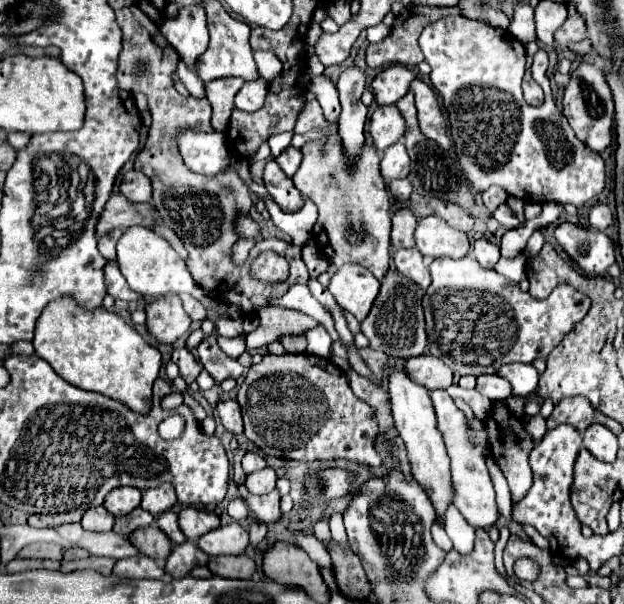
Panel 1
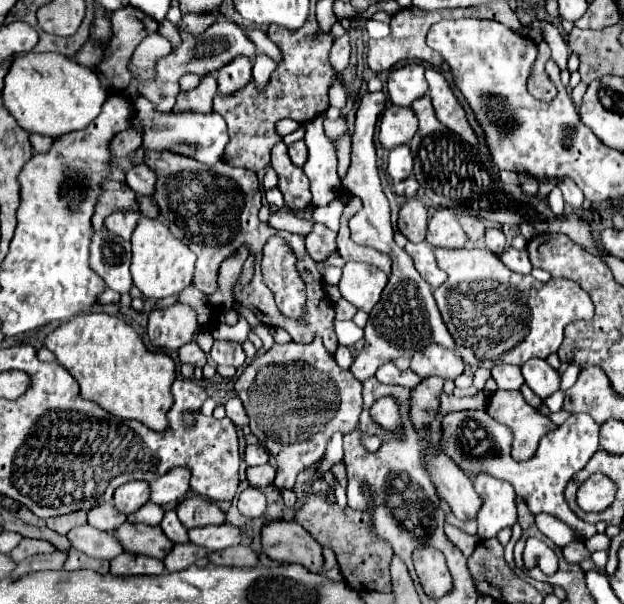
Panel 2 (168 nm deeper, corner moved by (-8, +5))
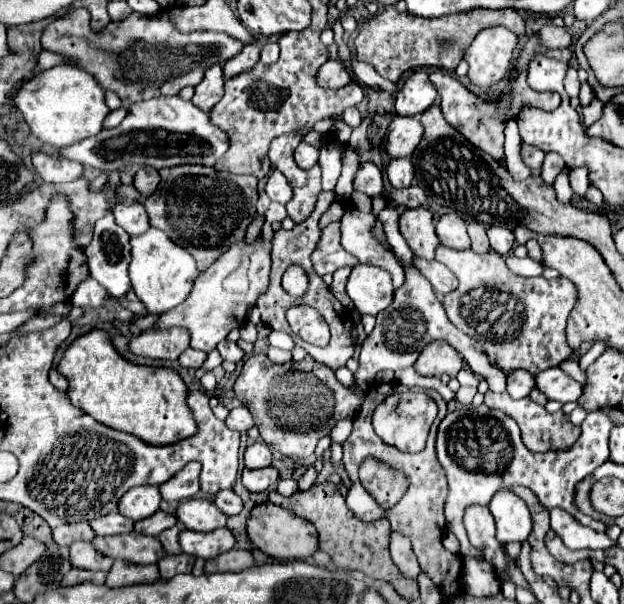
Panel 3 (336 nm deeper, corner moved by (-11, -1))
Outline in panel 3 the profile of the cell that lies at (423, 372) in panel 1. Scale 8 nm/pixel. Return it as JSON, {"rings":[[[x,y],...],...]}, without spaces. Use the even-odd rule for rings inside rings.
{"rings":[[[434,341],[422,349],[414,369],[418,375],[426,377],[440,377],[444,373],[456,377],[456,373],[462,369],[462,355],[450,343]]]}

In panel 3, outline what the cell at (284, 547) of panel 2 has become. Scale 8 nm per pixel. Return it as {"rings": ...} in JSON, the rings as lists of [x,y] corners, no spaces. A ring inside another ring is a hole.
{"rings":[[[268,501],[254,505],[246,521],[246,533],[262,553],[276,559],[306,559],[306,557],[312,557],[314,551],[318,551],[316,527],[310,521],[294,515],[292,511],[272,505]]]}

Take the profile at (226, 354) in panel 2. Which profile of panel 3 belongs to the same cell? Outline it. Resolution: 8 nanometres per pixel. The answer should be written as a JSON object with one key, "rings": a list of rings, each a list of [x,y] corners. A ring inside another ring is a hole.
{"rings":[[[228,339],[220,341],[220,343],[216,345],[216,349],[218,349],[218,353],[222,355],[222,359],[226,359],[226,361],[238,363],[238,361],[242,361],[242,357],[244,357],[244,351],[242,351],[236,343],[232,343],[232,341],[228,341]]]}

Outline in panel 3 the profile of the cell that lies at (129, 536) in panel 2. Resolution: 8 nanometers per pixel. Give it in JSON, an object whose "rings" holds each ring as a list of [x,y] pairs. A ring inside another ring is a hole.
{"rings":[[[136,531],[128,535],[112,535],[112,537],[94,537],[92,547],[112,559],[124,559],[138,565],[158,563],[164,557],[164,549],[160,541],[150,535],[136,535]]]}

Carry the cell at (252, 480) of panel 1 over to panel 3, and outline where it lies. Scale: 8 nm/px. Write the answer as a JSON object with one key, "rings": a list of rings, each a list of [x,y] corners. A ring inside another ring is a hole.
{"rings":[[[274,467],[242,471],[242,485],[248,491],[268,491],[268,489],[274,489],[276,483],[278,483],[278,471]]]}

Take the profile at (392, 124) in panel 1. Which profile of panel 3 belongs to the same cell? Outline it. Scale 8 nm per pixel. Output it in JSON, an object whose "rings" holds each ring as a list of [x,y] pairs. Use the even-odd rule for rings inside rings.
{"rings":[[[394,117],[384,147],[390,157],[410,157],[422,139],[422,123],[418,117]]]}

